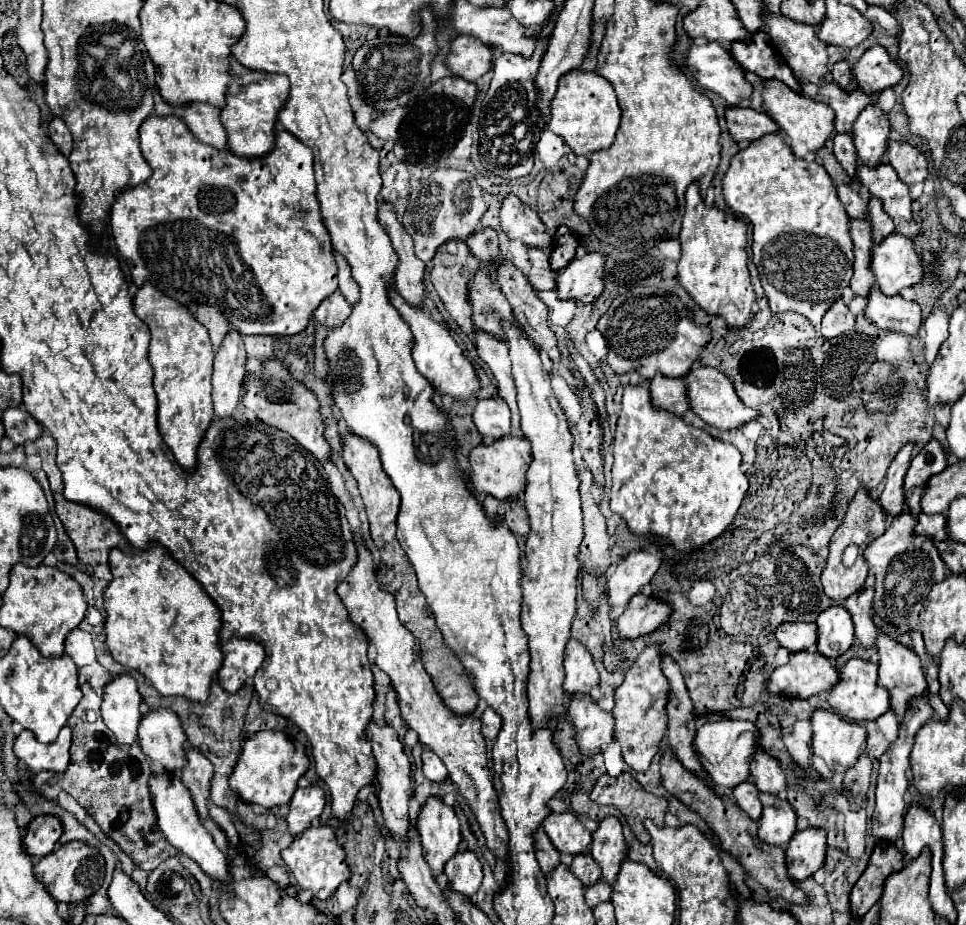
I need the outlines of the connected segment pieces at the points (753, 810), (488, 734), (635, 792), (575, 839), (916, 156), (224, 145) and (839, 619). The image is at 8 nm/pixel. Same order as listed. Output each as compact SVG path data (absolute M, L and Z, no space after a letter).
M744 781L744 783L736 785L734 791L732 791L732 795L734 795L736 805L738 805L744 813L748 813L750 819L754 819L754 821L760 819L760 815L762 815L762 805L758 803L758 789L754 787L754 783Z
M486 709L482 713L480 721L482 721L482 735L484 735L484 739L486 741L494 741L498 731L500 731L500 727L502 727L502 717L494 709Z
M622 773L620 777L610 777L610 775L602 775L598 779L598 783L594 785L592 793L590 793L590 799L598 805L614 805L628 821L632 833L636 835L636 839L646 845L650 841L650 833L646 831L646 827L642 825L646 817L650 817L654 821L656 827L664 827L664 815L666 815L666 807L668 807L668 801L662 799L662 797L656 797L648 791L642 789L642 785L630 775L630 773Z
M570 811L550 813L542 825L560 853L578 855L586 851L588 843L592 843L592 833Z
M890 143L886 159L896 169L900 181L904 181L906 185L922 183L928 177L928 163L924 153L908 143Z
M208 103L184 107L184 121L188 129L206 145L212 145L216 149L228 151L228 139L226 129L220 121L220 109L208 107Z
M832 605L816 619L818 623L818 651L826 657L840 657L854 641L854 623L842 605Z

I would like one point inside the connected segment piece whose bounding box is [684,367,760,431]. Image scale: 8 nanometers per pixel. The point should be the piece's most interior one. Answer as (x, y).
(712, 396)

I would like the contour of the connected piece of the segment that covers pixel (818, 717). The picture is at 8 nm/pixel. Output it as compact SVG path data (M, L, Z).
M816 709L810 717L810 727L814 733L812 751L822 757L828 767L852 767L866 747L866 729L832 711Z

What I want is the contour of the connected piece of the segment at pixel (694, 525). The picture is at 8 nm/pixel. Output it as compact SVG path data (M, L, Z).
M640 383L624 387L622 411L620 411L618 425L616 425L616 435L614 435L614 467L612 467L612 501L610 501L610 509L628 521L628 527L632 529L632 533L654 533L654 535L660 535L660 537L668 537L668 539L672 539L672 543L674 543L674 547L678 551L688 551L690 545L700 547L704 543L710 543L718 535L722 535L724 529L734 521L734 515L736 515L738 507L742 505L746 489L748 489L748 477L740 469L740 451L732 443L718 441L708 431L688 425L682 417L678 417L674 413L668 413L668 411L656 409L652 405L652 401L650 401L650 389L648 387L644 387Z

